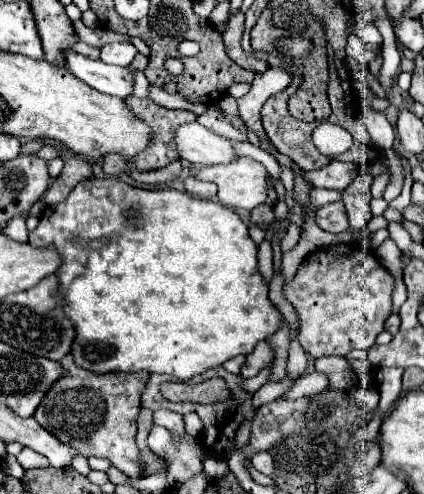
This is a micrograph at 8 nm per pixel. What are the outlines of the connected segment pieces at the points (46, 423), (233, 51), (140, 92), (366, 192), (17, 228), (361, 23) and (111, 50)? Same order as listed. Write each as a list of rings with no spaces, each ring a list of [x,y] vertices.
[[[72,356],[60,360],[64,376],[58,378],[50,392],[42,398],[40,406],[34,412],[36,422],[42,428],[52,432],[64,444],[80,450],[86,458],[100,456],[112,460],[130,478],[144,478],[142,474],[142,452],[136,444],[136,416],[140,412],[140,396],[148,382],[148,372],[106,372],[94,374],[84,372]]]
[[[240,12],[234,18],[230,18],[230,22],[228,22],[228,30],[224,34],[224,50],[226,50],[226,54],[238,66],[246,66],[248,70],[254,70],[254,72],[266,72],[268,64],[264,60],[258,60],[256,56],[244,52],[244,48],[240,44],[242,32],[244,32],[244,14]]]
[[[134,70],[134,76],[136,76],[136,86],[134,86],[134,96],[136,98],[148,98],[148,80],[144,76],[142,70]]]
[[[358,174],[350,186],[342,192],[342,202],[346,204],[348,220],[354,230],[364,230],[372,218],[370,212],[370,186],[372,186],[372,176],[370,174]]]
[[[16,216],[14,220],[10,220],[6,224],[6,228],[2,230],[6,236],[18,240],[18,242],[26,242],[28,240],[28,228],[26,228],[26,218],[28,216]]]
[[[354,16],[354,22],[356,22],[356,34],[364,40],[364,42],[370,42],[370,44],[382,44],[382,36],[378,32],[378,28],[374,24],[368,24],[368,20],[364,20],[364,16]]]
[[[114,42],[102,48],[100,60],[106,64],[116,64],[116,66],[130,66],[132,58],[138,54],[138,50],[130,42]]]

